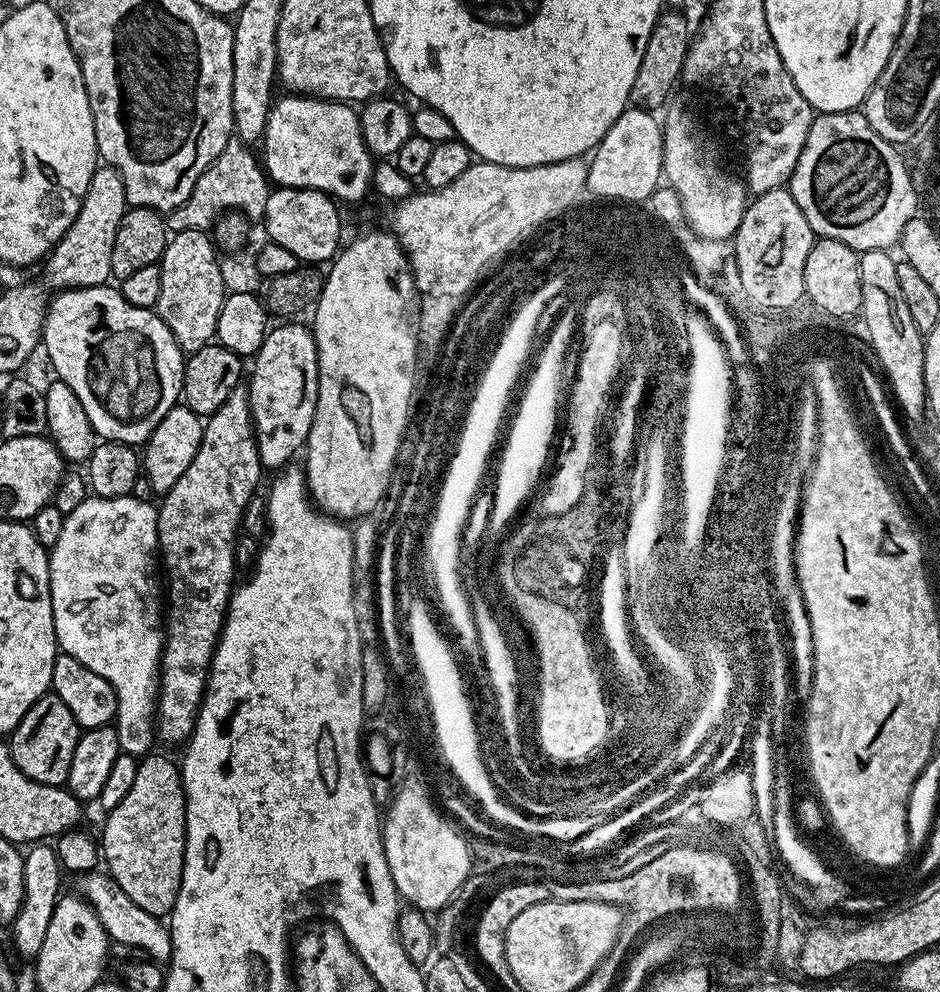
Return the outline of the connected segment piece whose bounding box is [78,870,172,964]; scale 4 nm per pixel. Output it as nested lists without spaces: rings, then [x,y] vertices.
[[[102,870],[95,872],[86,872],[79,877],[80,889],[78,889],[79,895],[84,898],[97,914],[99,920],[102,922],[102,926],[107,930],[109,939],[116,945],[122,944],[126,948],[138,948],[145,949],[148,952],[149,957],[159,963],[167,963],[172,956],[172,936],[171,929],[159,918],[152,914],[146,913],[142,907],[135,905],[126,892],[118,886],[115,879],[109,876],[108,873]]]

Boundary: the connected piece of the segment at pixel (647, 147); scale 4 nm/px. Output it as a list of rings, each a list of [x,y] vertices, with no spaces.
[[[629,106],[606,130],[602,142],[591,153],[588,160],[588,186],[587,191],[602,197],[608,202],[642,202],[647,201],[649,196],[662,184],[664,176],[664,126],[659,119],[655,120],[653,113],[646,108]]]

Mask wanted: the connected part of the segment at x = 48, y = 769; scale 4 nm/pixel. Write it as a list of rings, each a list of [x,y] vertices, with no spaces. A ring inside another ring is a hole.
[[[54,694],[40,696],[30,710],[18,722],[16,729],[10,734],[12,757],[22,770],[34,782],[64,786],[68,783],[70,762],[74,759],[74,746],[78,746],[81,734],[80,723],[70,714],[70,706],[62,702]]]

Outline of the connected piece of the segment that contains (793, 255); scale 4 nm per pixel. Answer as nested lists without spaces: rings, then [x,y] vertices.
[[[787,187],[766,190],[766,194],[756,196],[753,201],[745,207],[734,237],[740,290],[755,297],[755,304],[762,310],[793,309],[805,297],[806,260],[810,258],[816,235]]]

